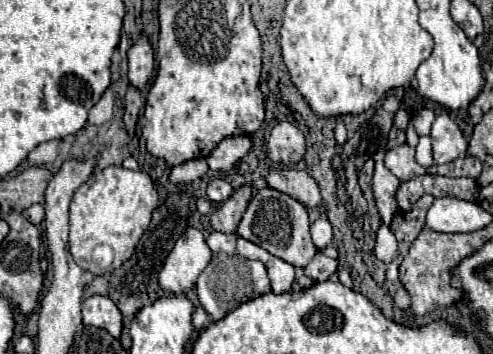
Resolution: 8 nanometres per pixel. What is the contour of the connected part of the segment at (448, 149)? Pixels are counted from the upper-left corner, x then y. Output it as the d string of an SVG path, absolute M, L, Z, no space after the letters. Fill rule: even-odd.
M439 114L437 120L433 122L431 140L435 164L449 164L459 156L465 156L467 152L467 140L447 114Z

